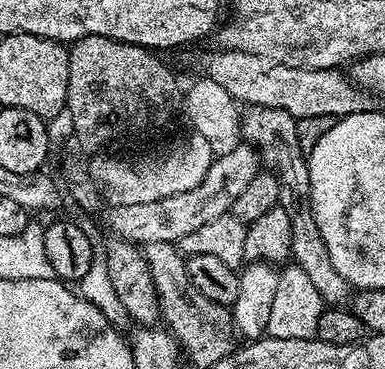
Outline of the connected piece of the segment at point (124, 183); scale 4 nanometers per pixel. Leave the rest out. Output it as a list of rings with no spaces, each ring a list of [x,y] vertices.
[[[192,132],[185,141],[153,155],[141,155],[134,163],[125,159],[101,159],[91,167],[91,175],[96,180],[102,196],[112,206],[143,205],[159,201],[175,193],[187,192],[203,181],[207,169],[213,164],[214,153],[204,137]]]

